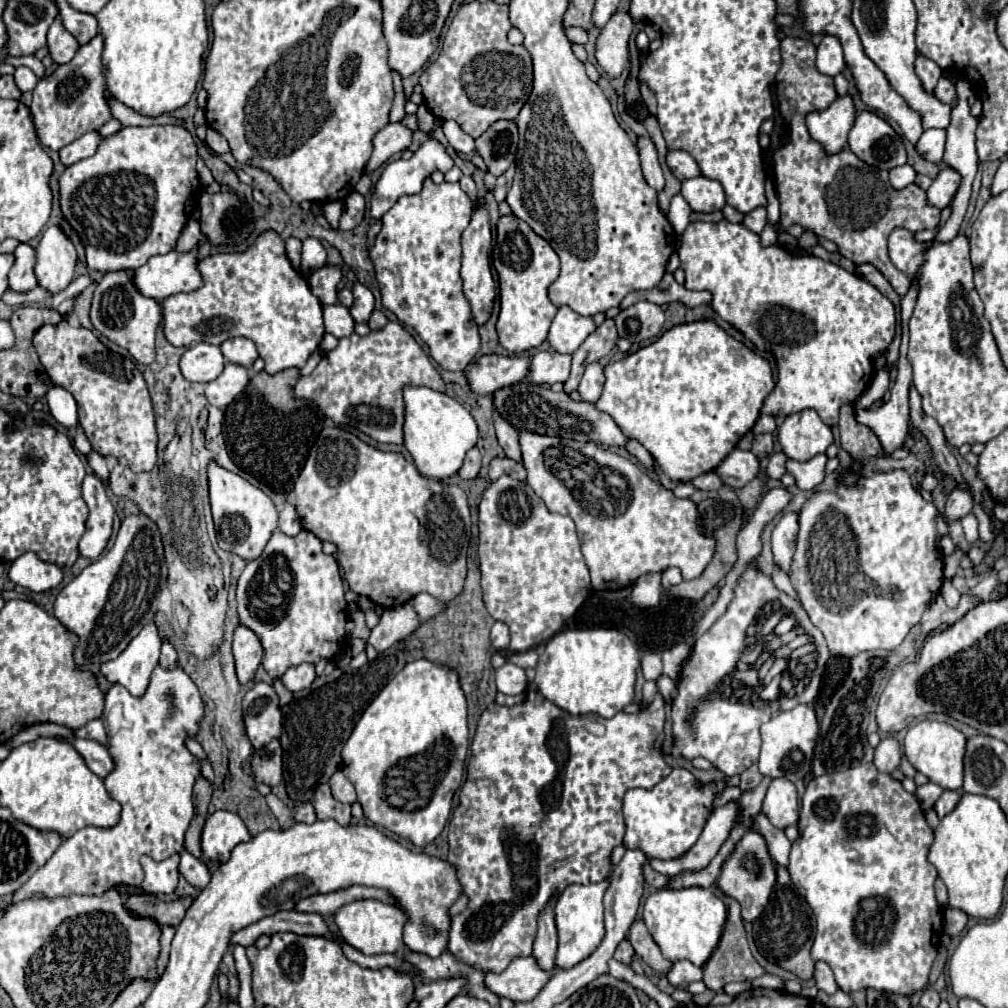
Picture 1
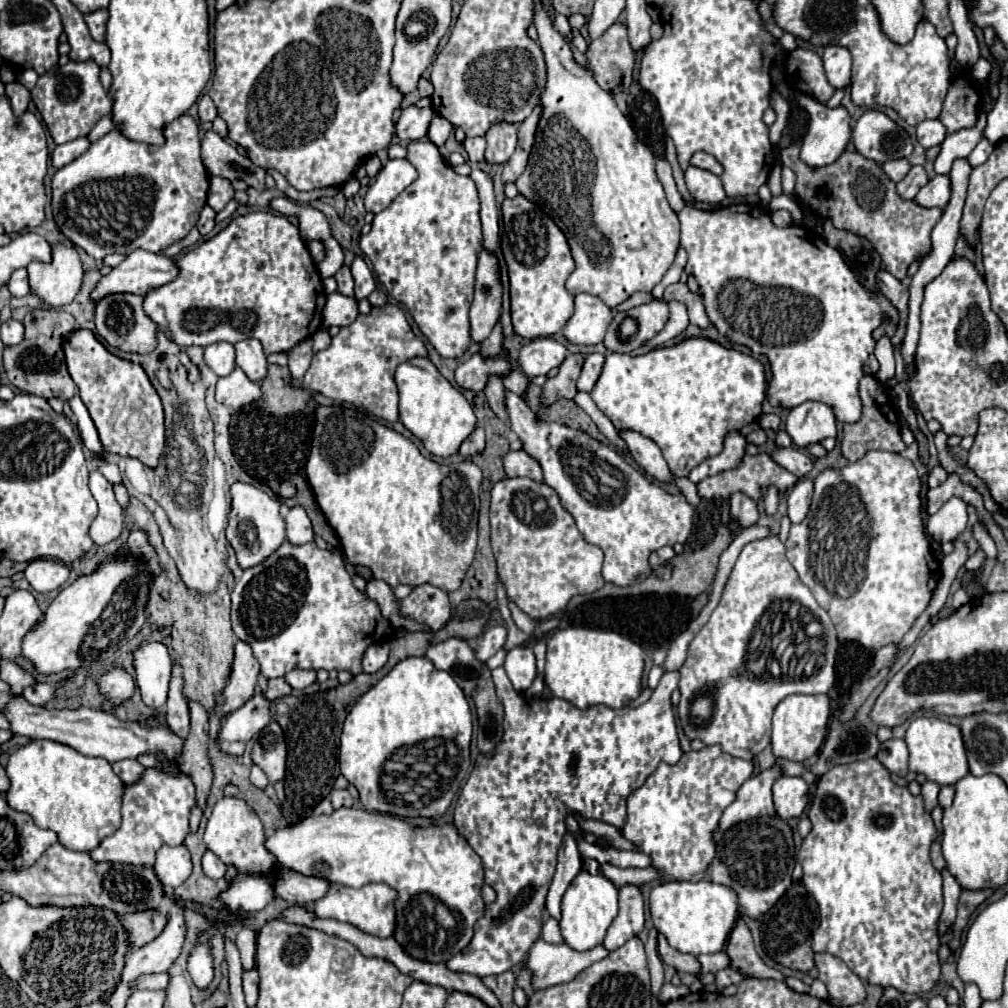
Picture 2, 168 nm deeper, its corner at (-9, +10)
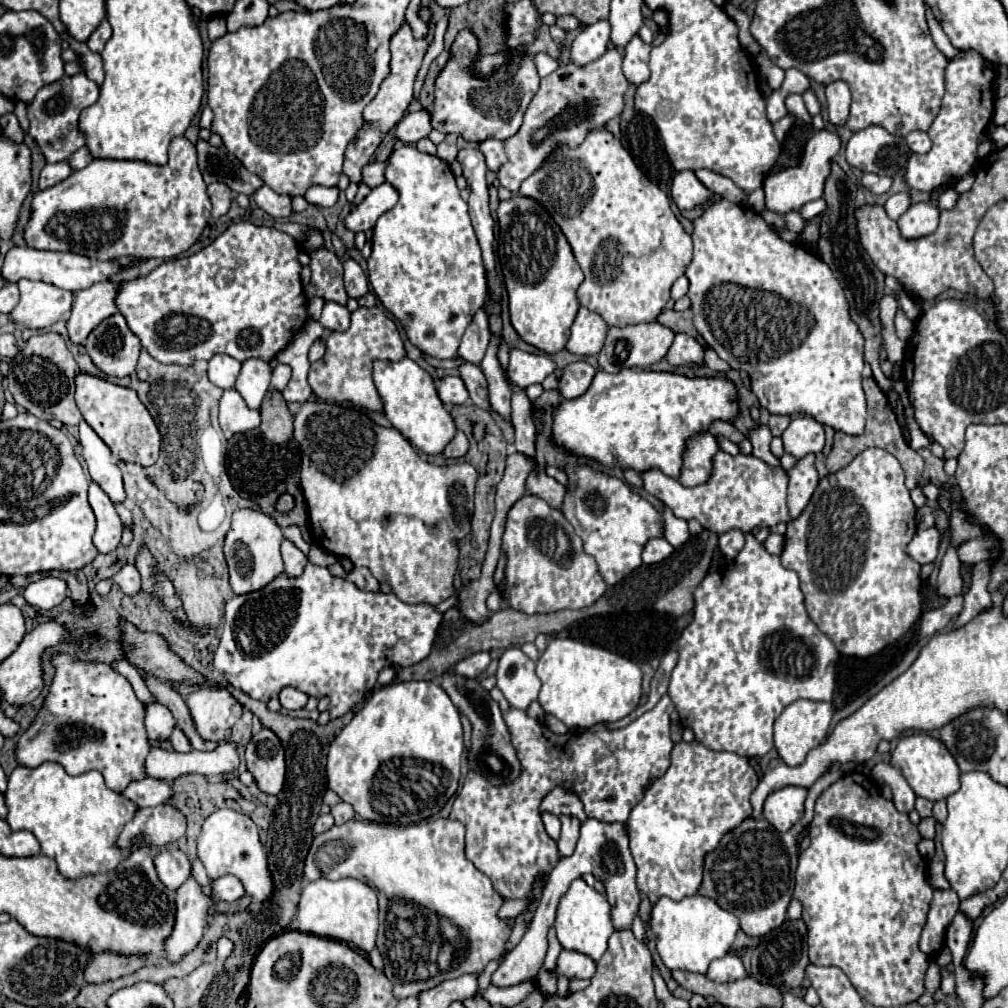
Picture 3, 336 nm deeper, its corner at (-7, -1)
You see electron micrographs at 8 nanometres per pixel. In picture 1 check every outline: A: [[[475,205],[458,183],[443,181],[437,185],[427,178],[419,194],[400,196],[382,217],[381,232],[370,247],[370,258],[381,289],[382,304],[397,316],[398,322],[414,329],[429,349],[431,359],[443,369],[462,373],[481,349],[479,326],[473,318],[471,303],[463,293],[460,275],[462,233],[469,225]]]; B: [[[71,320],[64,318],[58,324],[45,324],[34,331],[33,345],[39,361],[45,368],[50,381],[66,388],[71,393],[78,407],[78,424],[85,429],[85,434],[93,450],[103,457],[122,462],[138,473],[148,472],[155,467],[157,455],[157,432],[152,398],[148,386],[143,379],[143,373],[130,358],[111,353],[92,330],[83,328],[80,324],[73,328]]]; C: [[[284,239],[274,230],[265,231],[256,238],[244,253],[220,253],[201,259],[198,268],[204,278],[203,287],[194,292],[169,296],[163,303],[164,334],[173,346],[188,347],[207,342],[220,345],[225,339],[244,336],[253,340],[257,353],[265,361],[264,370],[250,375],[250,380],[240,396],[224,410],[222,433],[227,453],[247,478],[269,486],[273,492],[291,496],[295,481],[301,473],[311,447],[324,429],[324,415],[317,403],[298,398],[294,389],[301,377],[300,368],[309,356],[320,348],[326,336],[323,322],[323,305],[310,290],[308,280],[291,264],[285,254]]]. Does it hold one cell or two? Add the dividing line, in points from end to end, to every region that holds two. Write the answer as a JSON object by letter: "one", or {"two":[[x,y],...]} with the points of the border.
{"A":"one","B":"one","C":{"two":[[299,369],[291,366],[271,374],[264,371]]}}

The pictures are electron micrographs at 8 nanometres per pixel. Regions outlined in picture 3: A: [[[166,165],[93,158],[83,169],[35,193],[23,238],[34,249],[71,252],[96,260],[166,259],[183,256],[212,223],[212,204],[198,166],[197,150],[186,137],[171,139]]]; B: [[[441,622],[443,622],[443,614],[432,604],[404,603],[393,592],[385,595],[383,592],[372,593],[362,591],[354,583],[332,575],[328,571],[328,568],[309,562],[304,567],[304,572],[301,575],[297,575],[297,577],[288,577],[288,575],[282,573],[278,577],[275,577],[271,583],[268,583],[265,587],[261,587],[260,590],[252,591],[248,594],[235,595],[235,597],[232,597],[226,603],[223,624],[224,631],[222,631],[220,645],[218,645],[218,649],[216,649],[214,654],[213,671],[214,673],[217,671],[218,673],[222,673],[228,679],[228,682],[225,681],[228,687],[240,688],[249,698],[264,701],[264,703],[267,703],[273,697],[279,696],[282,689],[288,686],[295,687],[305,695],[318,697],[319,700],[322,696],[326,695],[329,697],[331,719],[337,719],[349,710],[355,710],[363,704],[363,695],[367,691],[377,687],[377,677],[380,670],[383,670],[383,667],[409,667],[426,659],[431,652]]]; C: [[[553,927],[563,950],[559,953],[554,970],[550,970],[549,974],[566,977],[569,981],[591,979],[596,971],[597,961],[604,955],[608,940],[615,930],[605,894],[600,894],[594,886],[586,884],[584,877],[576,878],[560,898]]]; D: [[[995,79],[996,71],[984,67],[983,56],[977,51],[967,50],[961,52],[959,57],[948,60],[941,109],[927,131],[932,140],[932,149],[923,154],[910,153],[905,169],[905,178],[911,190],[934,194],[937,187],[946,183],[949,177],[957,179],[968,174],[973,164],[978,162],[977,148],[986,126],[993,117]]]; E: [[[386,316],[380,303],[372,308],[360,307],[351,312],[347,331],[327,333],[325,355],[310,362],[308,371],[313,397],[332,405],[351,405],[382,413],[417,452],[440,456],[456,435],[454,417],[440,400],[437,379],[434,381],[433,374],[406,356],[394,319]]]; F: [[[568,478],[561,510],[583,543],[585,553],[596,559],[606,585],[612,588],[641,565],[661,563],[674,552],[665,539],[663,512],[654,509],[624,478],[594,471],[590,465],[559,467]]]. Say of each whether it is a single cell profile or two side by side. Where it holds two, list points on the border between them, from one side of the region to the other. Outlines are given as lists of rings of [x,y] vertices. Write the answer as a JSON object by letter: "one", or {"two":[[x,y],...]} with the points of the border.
{"A":"one","B":"one","C":{"two":[[563,949],[567,948],[587,954],[596,962]]},"D":"one","E":{"two":[[407,356],[395,361],[377,359],[372,364],[373,382],[383,402],[383,413]]},"F":{"two":[[664,538],[652,538],[643,547],[641,553],[643,563]]}}

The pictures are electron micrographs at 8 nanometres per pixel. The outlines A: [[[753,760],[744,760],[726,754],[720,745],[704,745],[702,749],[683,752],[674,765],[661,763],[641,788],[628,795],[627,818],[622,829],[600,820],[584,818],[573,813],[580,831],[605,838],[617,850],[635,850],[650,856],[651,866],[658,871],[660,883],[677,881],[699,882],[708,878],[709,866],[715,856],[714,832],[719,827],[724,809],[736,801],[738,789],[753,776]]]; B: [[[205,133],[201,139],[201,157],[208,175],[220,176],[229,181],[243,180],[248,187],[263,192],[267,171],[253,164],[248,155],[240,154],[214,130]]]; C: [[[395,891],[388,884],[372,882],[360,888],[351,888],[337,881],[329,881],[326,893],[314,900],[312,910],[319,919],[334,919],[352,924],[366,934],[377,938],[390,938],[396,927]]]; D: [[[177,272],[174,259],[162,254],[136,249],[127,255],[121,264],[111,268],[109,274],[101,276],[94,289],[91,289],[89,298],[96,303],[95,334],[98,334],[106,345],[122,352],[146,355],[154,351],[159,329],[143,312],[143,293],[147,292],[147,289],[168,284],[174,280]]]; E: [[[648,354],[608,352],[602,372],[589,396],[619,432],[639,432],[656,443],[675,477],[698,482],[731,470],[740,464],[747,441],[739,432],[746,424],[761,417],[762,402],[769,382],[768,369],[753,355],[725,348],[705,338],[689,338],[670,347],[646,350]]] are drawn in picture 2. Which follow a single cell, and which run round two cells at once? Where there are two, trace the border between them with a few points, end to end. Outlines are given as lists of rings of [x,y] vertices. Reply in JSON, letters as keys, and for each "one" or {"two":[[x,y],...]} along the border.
{"A":{"two":[[621,829],[620,832],[637,850]]},"B":"one","C":"one","D":{"two":[[142,295],[126,292],[110,294],[96,303]]},"E":{"two":[[738,431],[734,429],[728,431],[723,437],[721,450],[703,459],[687,477]]}}

